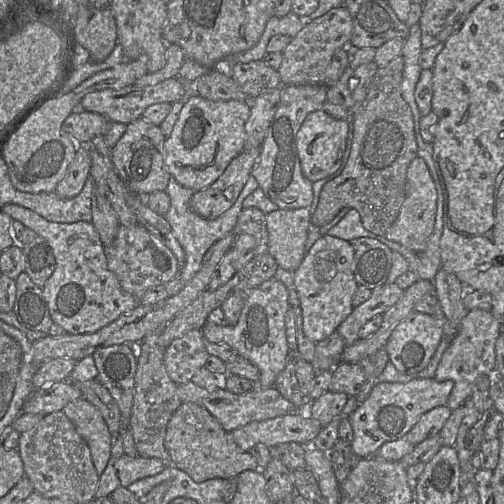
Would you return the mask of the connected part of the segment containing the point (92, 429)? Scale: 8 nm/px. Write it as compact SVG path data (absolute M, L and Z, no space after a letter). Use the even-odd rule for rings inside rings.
M84 398L69 402L64 414L89 447L96 473L100 476L111 456L111 434L100 411Z

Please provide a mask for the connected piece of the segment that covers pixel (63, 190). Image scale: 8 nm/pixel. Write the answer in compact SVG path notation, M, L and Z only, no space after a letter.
M78 144L75 156L68 165L63 178L58 182L55 192L62 198L73 198L83 189L90 175L91 147Z

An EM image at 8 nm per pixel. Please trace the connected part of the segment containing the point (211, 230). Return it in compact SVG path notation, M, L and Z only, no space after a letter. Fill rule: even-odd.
M250 174L235 203L217 218L209 220L202 218L191 209L190 200L194 191L182 186L173 176L170 176L165 190L170 198L170 207L164 217L170 224L173 235L178 240L185 253L185 263L182 265L179 272L179 276L184 283L189 282L199 271L205 252L219 239L234 231L238 215L243 209L242 204L244 199L255 191L257 187L259 187L258 181Z

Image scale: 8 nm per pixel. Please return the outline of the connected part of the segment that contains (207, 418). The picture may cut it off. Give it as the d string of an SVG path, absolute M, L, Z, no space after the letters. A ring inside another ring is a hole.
M182 402L171 416L166 427L164 446L170 463L197 483L213 478L229 479L243 471L258 469L256 458L242 450L205 407L193 402Z

